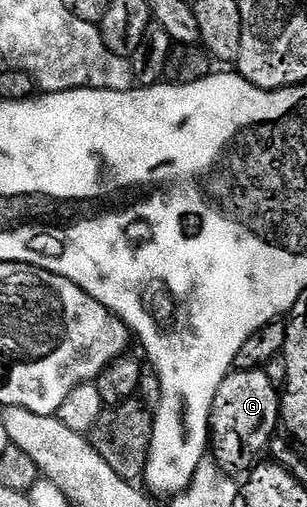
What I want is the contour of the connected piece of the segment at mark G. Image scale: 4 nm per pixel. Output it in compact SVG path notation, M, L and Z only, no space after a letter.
M263 368L232 369L223 379L221 388L217 388L211 409L209 442L213 447L215 462L227 472L236 472L235 470L241 469L246 462L254 463L259 458L258 454L270 444L275 429L280 429L281 394L278 389L275 391L267 372Z

